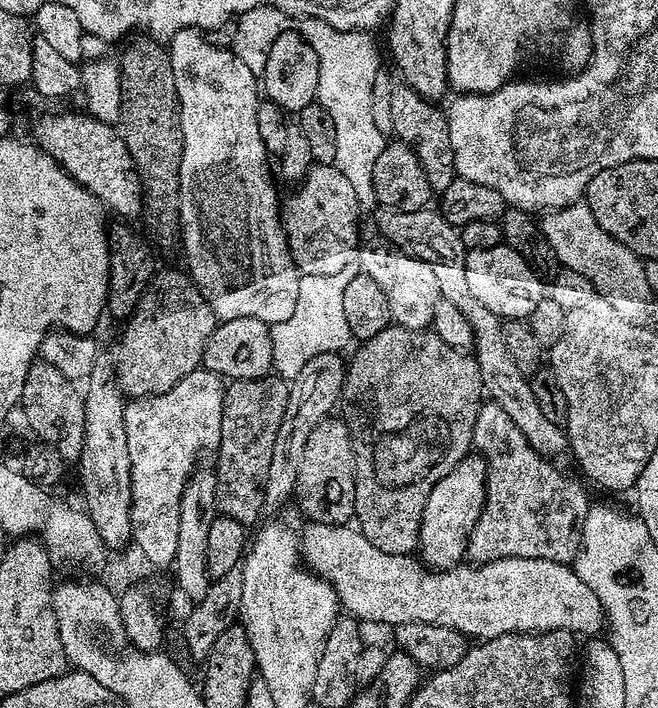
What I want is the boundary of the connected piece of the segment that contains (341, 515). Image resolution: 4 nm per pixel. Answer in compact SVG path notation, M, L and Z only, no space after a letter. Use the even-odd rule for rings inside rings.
M331 416L313 429L301 457L295 495L313 523L349 523L356 509L356 459L348 424Z

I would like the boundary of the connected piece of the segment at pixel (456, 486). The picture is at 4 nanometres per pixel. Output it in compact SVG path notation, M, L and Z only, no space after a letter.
M479 454L463 456L458 462L458 466L454 466L450 470L450 474L446 474L446 478L442 478L438 482L438 486L434 486L434 490L430 490L430 498L426 498L426 510L422 510L422 526L420 527L420 543L418 545L419 559L427 567L433 570L455 568L465 559L468 551L468 536L474 530L474 526L482 514L487 497L488 464Z

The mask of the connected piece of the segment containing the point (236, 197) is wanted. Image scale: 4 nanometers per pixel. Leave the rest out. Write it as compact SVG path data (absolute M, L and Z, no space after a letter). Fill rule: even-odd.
M184 28L178 34L174 34L170 43L167 45L168 53L170 54L170 62L172 63L172 69L174 70L174 86L176 87L176 93L178 94L178 102L180 103L180 121L182 122L182 166L180 167L180 231L182 233L182 248L184 244L184 256L188 259L188 265L186 265L186 271L191 276L193 282L198 286L198 290L206 298L206 302L210 302L210 310L214 310L217 321L223 322L226 320L233 320L234 318L258 318L262 322L266 322L270 326L278 323L286 323L291 315L294 314L294 306L297 305L298 290L301 273L298 271L295 262L292 260L292 255L288 249L288 239L284 237L284 221L282 219L282 200L281 197L276 197L276 184L272 181L272 174L274 178L274 172L268 169L268 163L270 163L270 157L266 146L262 146L262 137L258 135L258 106L262 99L261 93L258 91L258 76L257 73L250 70L250 66L246 66L246 62L242 62L242 58L238 58L231 47L224 46L219 48L216 44L211 44L207 40L207 35L201 34L195 28Z

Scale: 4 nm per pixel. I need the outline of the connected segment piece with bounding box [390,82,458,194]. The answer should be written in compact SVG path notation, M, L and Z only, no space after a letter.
M393 83L390 90L390 115L394 122L391 135L402 141L422 162L422 170L426 174L426 182L430 182L433 193L439 194L450 186L450 182L458 179L454 166L454 150L450 147L450 126L443 107L437 106L425 96L420 96L408 84Z

